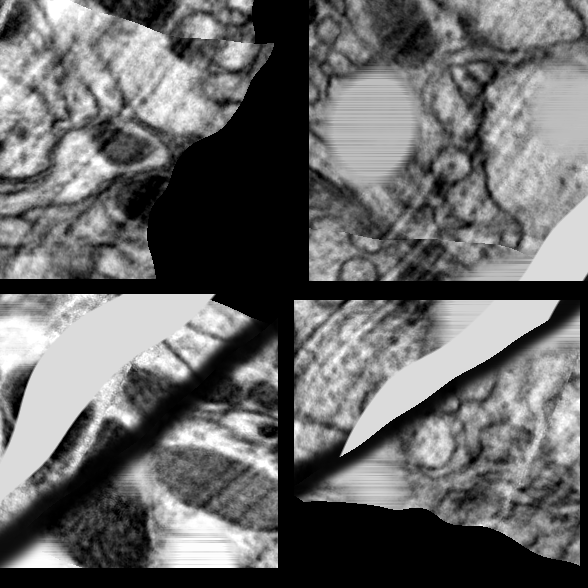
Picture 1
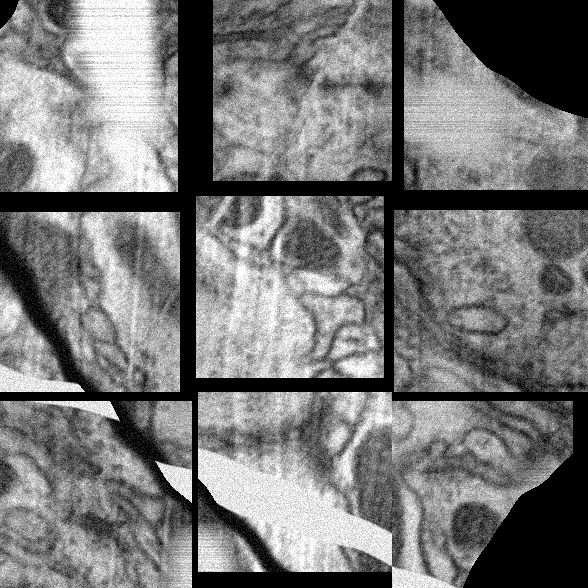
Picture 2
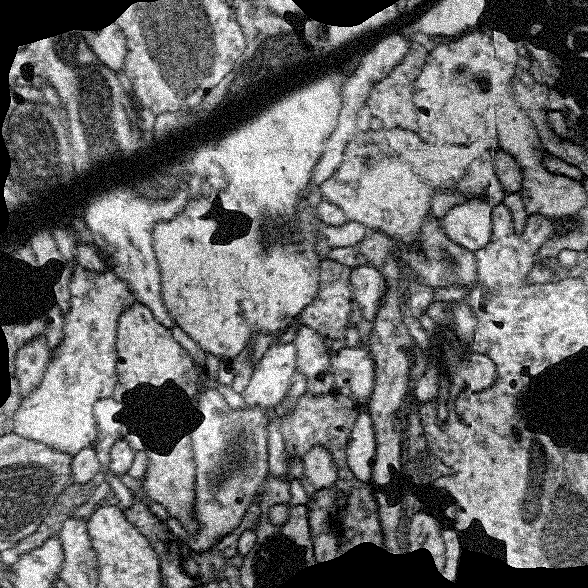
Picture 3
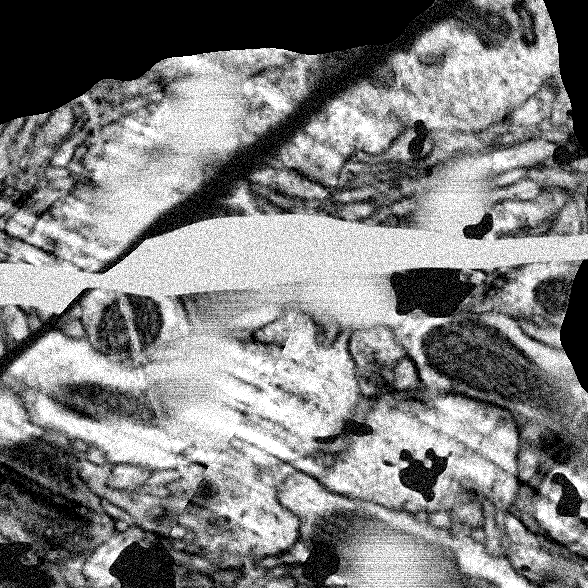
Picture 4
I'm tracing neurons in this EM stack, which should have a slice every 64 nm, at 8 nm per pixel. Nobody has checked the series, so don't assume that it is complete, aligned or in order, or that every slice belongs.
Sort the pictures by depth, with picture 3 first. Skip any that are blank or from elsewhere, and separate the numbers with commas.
3, 1, 2, 4

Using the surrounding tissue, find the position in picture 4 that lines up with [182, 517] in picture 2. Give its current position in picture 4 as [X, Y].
[328, 531]

